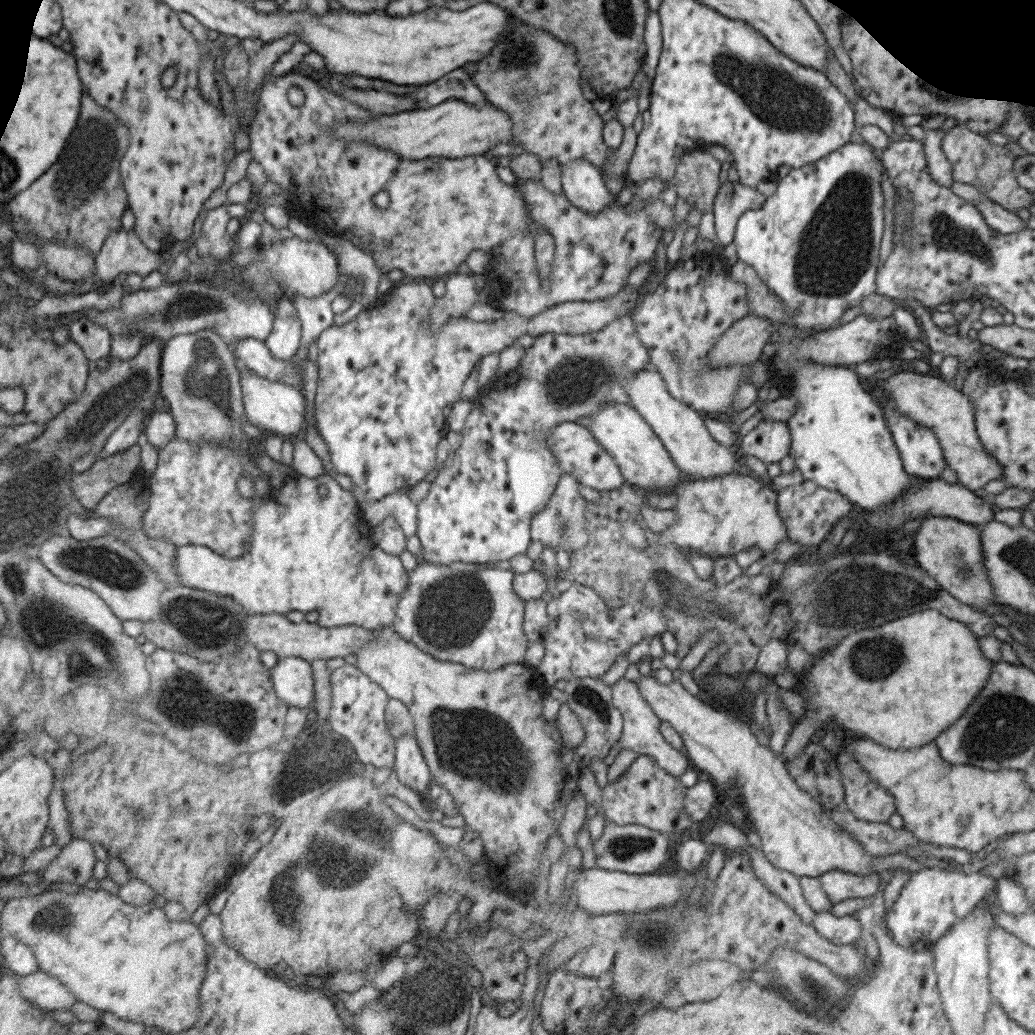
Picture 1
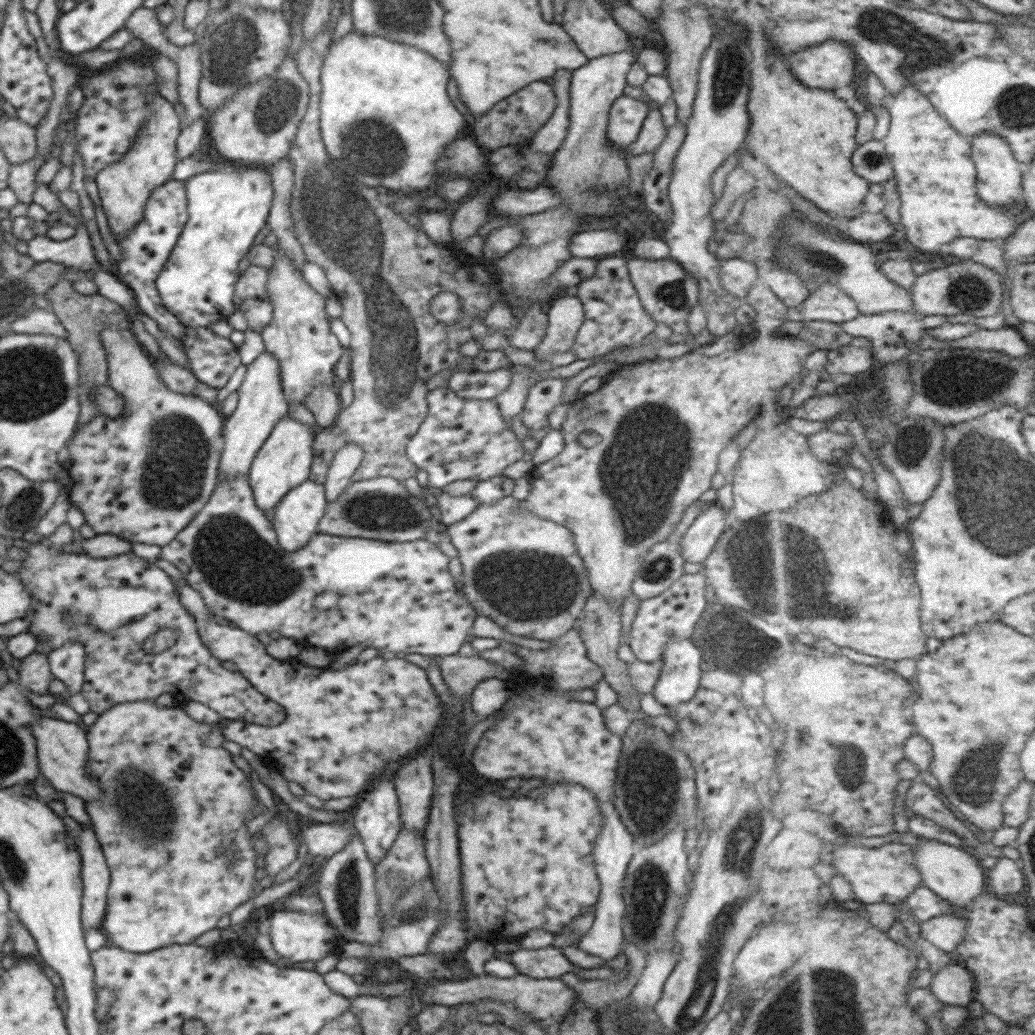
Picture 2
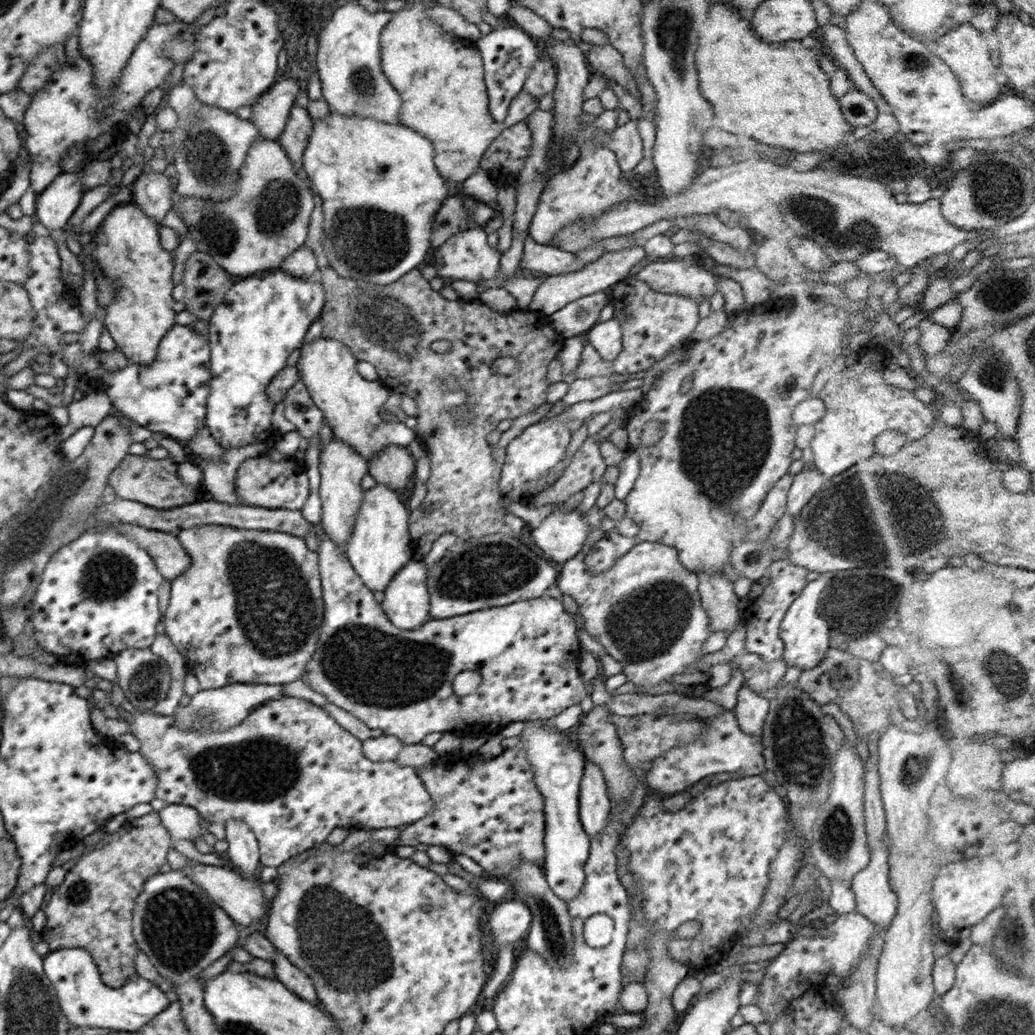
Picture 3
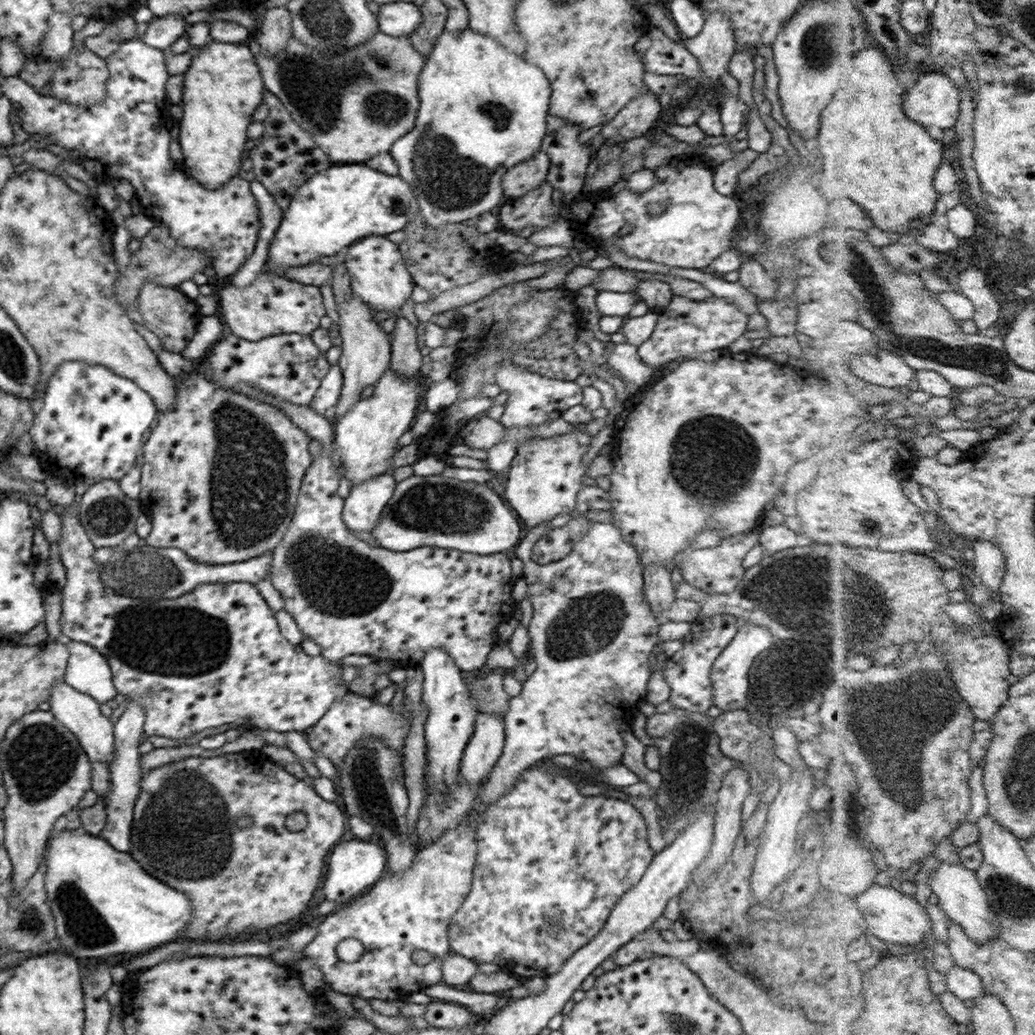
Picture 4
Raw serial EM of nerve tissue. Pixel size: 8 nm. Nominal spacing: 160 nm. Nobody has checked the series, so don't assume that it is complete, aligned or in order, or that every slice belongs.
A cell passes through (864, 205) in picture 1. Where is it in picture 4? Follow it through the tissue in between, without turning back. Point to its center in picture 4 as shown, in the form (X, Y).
(93, 424)

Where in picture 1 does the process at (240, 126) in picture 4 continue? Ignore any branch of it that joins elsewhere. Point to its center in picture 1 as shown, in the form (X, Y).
(925, 399)

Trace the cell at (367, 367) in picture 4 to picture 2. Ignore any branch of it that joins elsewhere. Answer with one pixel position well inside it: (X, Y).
(261, 402)

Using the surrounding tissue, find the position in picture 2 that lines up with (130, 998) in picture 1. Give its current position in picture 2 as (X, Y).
(1007, 698)

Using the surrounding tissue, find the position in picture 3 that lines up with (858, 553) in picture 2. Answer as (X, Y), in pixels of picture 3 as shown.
(959, 475)

